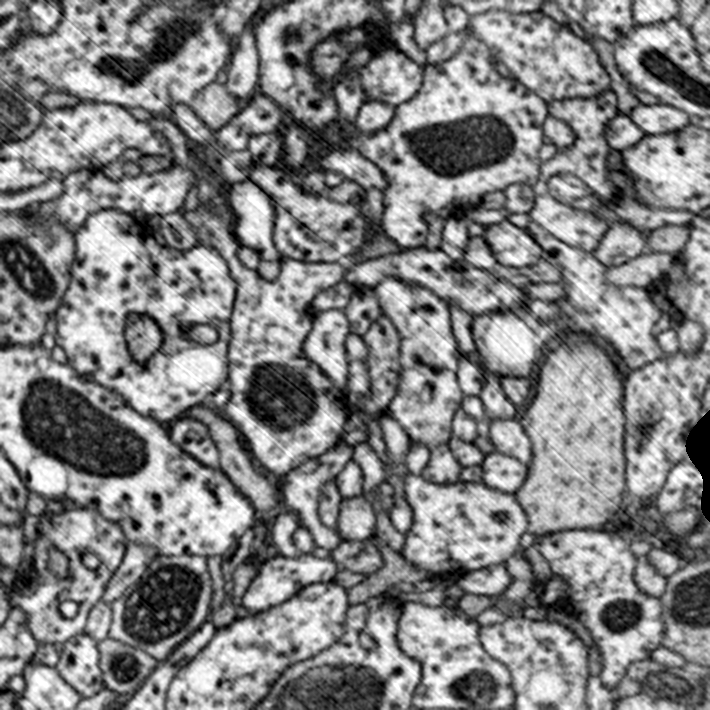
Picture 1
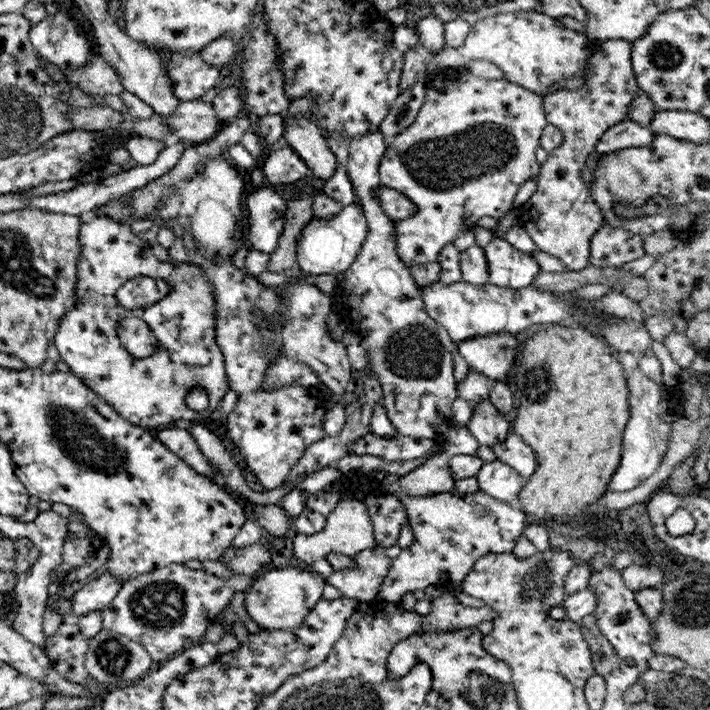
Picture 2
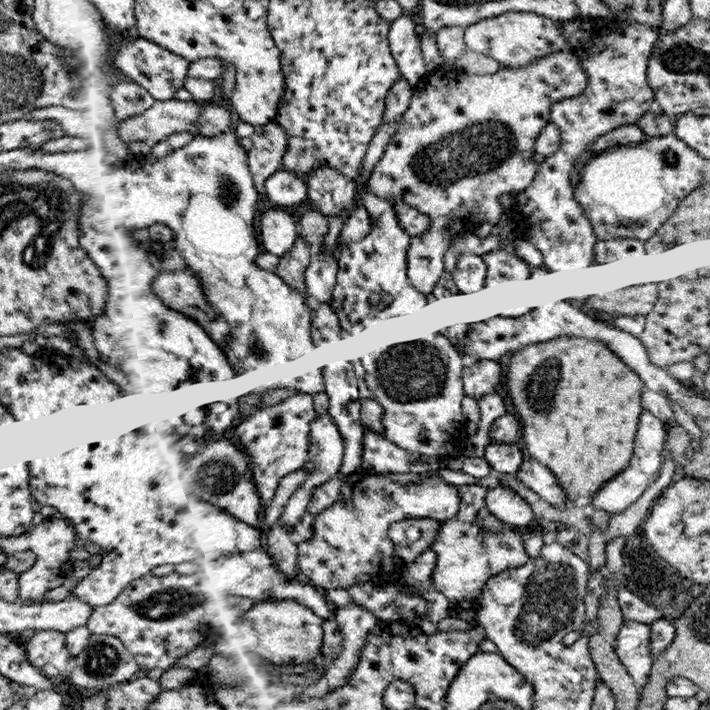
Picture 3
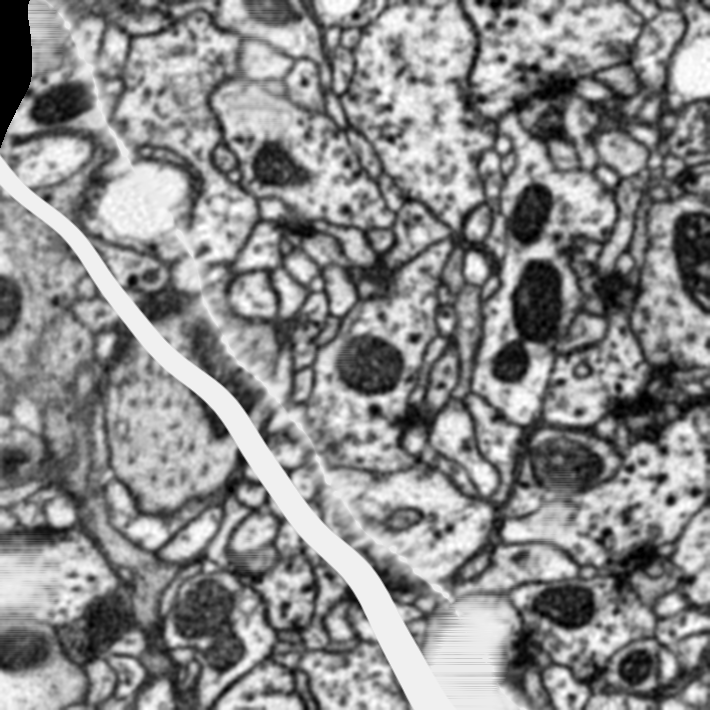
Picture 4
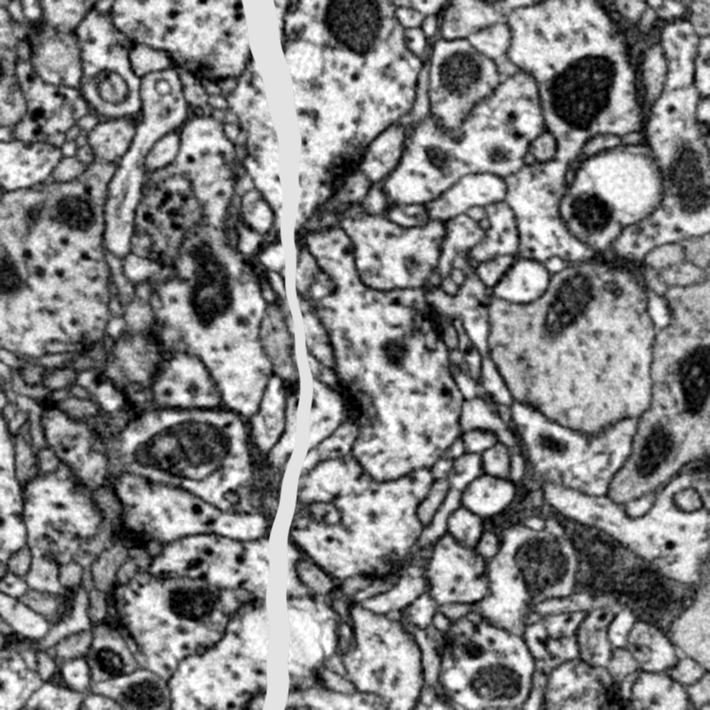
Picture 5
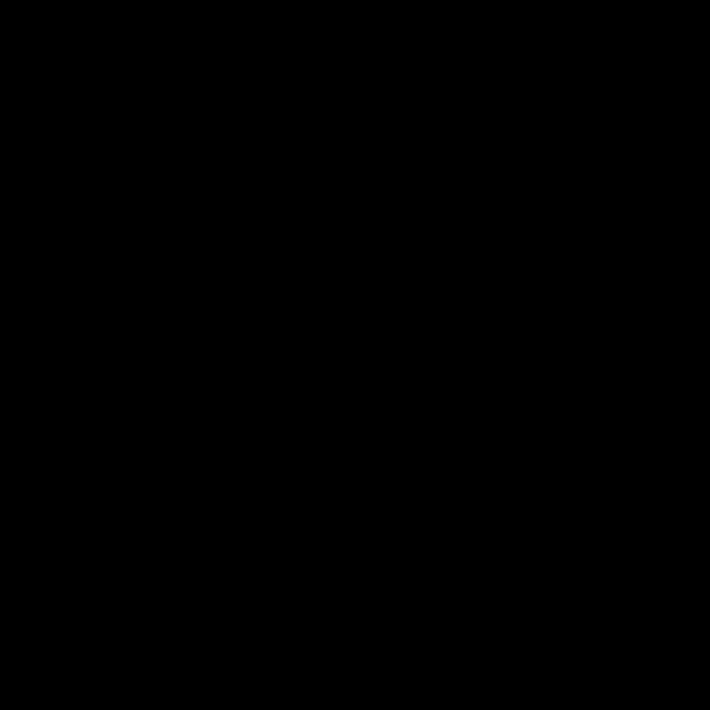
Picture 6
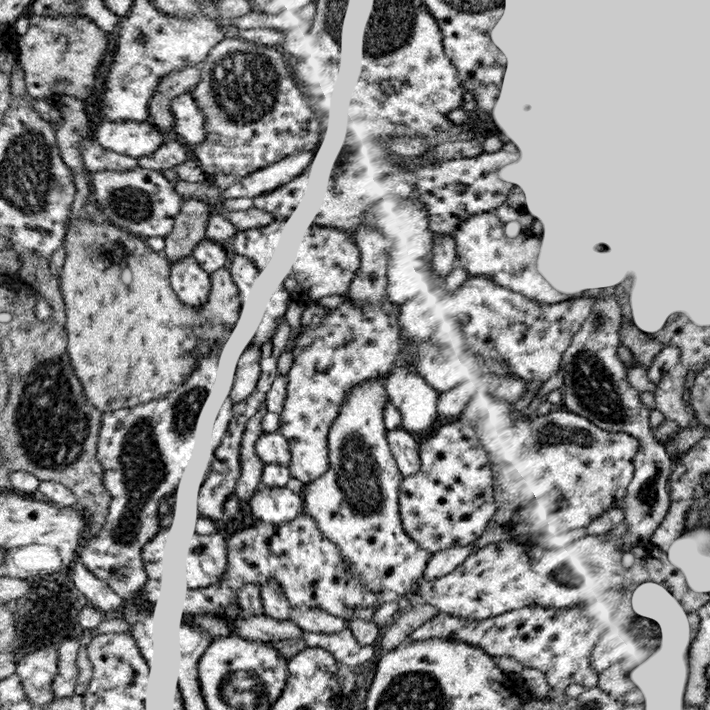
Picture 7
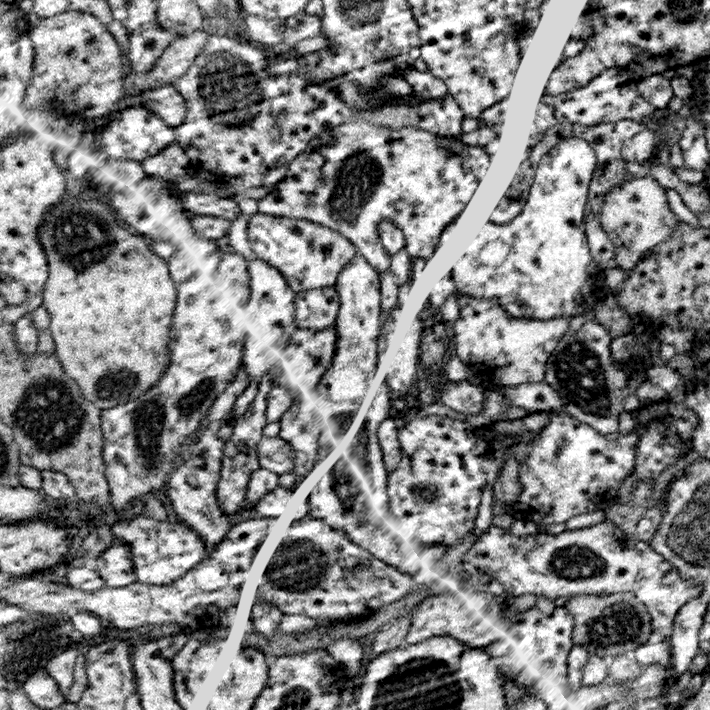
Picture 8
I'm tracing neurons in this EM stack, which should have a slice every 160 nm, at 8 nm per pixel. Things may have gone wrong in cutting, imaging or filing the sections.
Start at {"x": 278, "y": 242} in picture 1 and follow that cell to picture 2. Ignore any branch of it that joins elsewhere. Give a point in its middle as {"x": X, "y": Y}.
{"x": 328, "y": 246}

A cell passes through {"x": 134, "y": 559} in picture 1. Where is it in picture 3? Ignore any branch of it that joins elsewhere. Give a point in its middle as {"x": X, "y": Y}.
{"x": 64, "y": 615}

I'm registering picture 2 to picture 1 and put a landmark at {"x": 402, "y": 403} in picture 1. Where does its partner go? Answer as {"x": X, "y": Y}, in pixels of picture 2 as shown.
{"x": 398, "y": 414}

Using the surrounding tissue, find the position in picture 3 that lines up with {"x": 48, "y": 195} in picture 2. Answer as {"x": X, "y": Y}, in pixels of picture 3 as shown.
{"x": 39, "y": 164}

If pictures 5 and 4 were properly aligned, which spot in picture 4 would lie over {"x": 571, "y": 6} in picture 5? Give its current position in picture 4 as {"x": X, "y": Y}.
{"x": 203, "y": 24}

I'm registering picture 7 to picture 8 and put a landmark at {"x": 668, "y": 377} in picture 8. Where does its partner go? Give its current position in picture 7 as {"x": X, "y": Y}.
{"x": 678, "y": 374}

